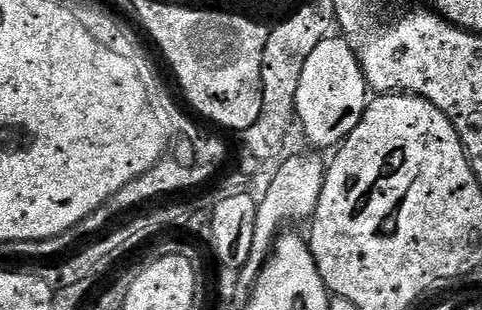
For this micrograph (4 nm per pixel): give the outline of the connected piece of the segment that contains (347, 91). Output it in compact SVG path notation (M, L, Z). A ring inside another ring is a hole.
M330 36L323 39L319 48L307 56L307 64L303 64L303 76L299 76L295 118L302 122L306 143L321 152L325 152L328 146L340 146L363 116L367 105L365 94L365 77L357 53L349 47L348 38Z

